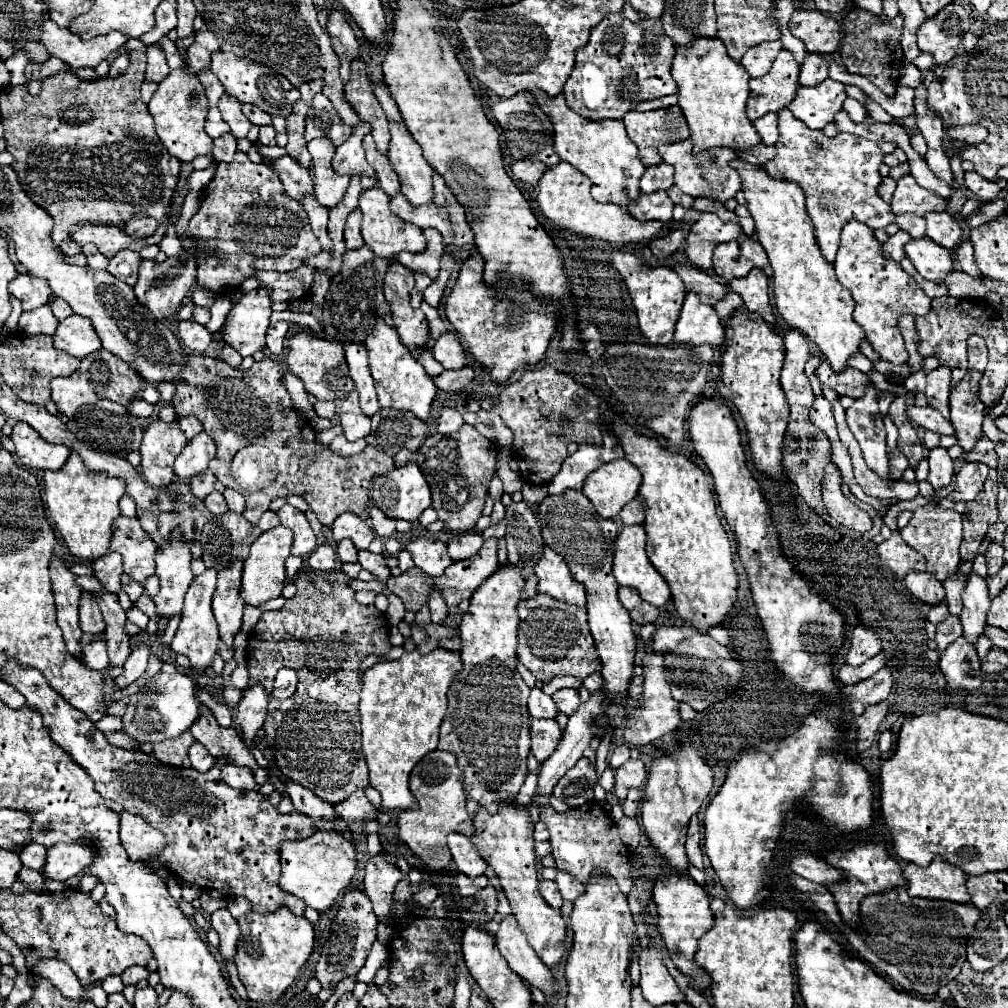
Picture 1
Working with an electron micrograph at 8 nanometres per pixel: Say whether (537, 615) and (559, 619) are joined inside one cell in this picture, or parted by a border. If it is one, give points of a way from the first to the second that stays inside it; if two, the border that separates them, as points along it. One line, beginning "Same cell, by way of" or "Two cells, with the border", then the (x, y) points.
Same cell, by way of (549, 616)

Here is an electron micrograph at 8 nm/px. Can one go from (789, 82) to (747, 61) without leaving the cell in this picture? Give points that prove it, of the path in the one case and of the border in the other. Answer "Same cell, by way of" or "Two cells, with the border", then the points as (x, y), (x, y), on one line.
Two cells, with the border (750, 78), (764, 77), (771, 70), (773, 61), (775, 61), (777, 55), (779, 54), (779, 51), (781, 51), (782, 48)

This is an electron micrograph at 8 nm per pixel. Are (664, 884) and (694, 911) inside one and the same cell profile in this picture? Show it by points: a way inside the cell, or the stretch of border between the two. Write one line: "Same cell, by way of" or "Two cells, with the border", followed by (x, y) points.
Same cell, by way of (681, 895)

